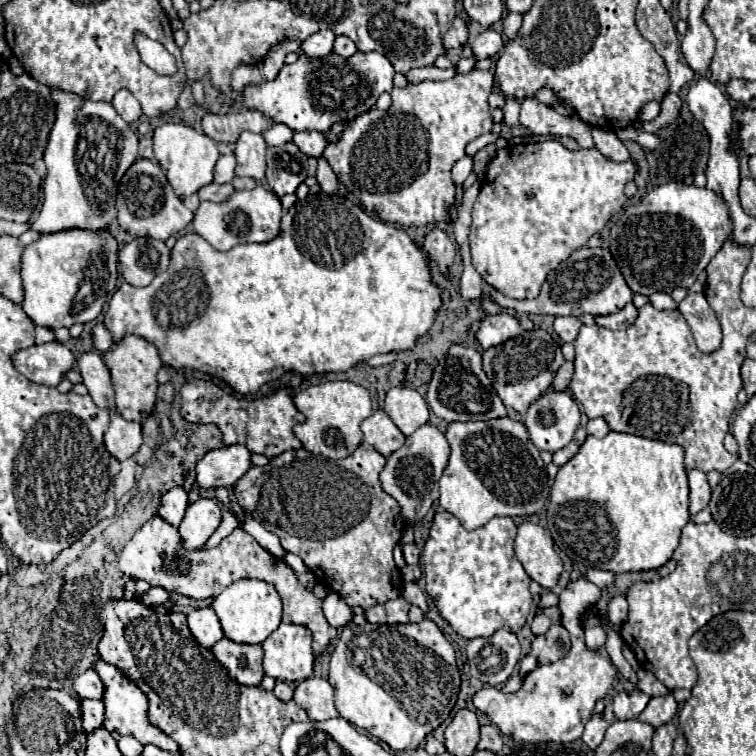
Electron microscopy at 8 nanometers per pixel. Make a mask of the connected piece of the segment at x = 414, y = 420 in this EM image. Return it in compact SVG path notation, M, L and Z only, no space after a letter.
M394 387L386 393L384 411L392 417L392 421L396 421L396 427L404 435L412 435L428 421L430 415L428 403L420 397L420 393L404 387Z

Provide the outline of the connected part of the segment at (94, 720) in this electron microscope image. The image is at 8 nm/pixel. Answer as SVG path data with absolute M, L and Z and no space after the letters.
M82 699L82 727L86 733L94 731L104 721L104 705L96 699Z

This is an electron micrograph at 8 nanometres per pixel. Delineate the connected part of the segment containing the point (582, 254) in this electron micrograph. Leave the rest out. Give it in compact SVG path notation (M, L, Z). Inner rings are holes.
M476 179L476 183L464 191L464 199L462 199L462 205L458 209L458 219L454 221L454 239L460 245L462 259L464 259L464 273L462 273L462 279L460 279L460 295L464 299L474 299L474 301L492 299L492 301L496 301L496 305L500 305L504 309L514 309L514 311L518 309L518 311L528 313L528 315L548 315L550 313L550 315L578 315L578 317L584 315L584 313L590 313L590 315L618 313L626 303L632 301L632 291L628 289L628 285L626 285L616 261L612 259L610 251L604 249L604 247L596 247L596 249L582 247L582 249L574 251L566 261L562 261L558 265L558 269L548 273L540 295L532 301L516 301L516 299L504 297L500 291L492 289L472 267L470 253L468 253L470 211L472 211L472 203L478 197L480 183L482 183L482 179ZM576 307L578 307L580 313L576 313Z

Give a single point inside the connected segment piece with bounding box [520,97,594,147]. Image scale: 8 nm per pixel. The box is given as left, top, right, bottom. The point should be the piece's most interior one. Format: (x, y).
(535, 116)

